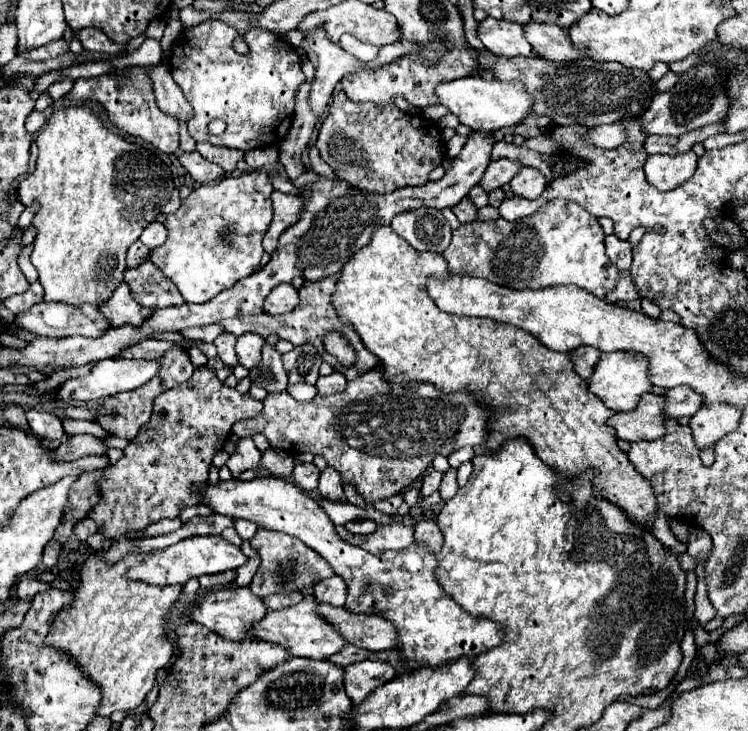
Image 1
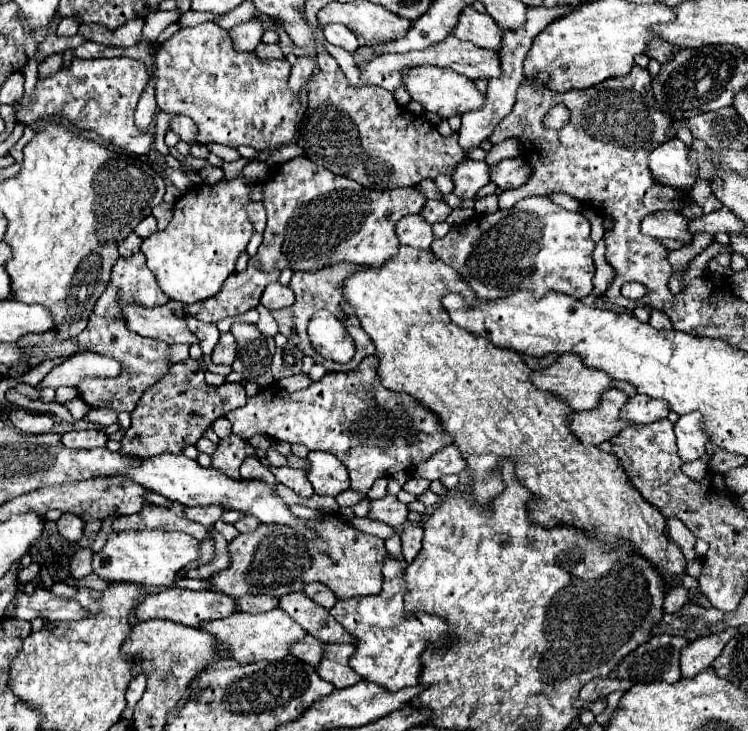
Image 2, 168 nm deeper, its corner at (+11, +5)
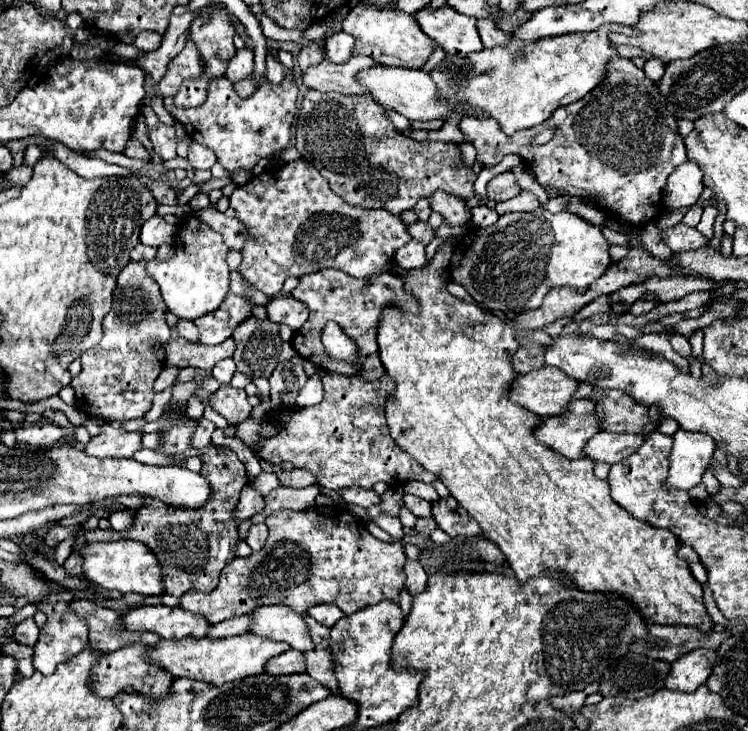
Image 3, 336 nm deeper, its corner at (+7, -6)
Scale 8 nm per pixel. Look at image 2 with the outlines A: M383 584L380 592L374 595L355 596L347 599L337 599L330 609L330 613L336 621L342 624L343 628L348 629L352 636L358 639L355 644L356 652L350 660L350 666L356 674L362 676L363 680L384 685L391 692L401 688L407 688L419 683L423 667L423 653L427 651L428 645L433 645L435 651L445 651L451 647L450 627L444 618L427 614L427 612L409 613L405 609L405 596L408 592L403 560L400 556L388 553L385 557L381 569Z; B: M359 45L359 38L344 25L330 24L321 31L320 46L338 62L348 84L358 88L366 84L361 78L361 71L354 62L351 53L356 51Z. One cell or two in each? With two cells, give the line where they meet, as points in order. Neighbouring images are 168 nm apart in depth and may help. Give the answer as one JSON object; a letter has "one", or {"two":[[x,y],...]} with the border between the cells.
{"A":"one","B":{"two":[[321,38],[334,45],[340,45],[350,53]]}}

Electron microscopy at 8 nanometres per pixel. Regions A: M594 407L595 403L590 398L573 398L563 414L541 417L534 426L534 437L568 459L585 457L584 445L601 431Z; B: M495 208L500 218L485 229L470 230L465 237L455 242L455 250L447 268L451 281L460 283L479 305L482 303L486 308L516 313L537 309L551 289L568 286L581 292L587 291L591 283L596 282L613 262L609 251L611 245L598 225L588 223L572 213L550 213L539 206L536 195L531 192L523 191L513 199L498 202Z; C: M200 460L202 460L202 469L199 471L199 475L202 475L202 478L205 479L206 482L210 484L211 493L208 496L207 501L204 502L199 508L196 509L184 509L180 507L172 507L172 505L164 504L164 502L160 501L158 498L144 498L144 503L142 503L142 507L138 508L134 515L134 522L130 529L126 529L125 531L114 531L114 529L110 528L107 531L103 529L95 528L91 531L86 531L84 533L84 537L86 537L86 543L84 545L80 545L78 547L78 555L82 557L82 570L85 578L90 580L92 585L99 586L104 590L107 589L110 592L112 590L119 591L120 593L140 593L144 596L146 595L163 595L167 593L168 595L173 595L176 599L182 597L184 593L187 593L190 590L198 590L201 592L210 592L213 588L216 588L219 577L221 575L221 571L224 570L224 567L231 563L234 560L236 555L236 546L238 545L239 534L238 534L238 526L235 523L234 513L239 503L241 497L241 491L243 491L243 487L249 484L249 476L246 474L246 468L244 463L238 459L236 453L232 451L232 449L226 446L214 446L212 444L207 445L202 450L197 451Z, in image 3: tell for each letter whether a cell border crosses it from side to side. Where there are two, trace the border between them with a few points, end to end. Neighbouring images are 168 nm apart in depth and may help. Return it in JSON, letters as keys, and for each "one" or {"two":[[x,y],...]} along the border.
{"A":"one","B":{"two":[[538,205],[534,210],[504,212],[500,215]]},"C":{"two":[[87,542],[120,539],[141,542],[155,556],[162,574],[161,585],[164,592]]}}

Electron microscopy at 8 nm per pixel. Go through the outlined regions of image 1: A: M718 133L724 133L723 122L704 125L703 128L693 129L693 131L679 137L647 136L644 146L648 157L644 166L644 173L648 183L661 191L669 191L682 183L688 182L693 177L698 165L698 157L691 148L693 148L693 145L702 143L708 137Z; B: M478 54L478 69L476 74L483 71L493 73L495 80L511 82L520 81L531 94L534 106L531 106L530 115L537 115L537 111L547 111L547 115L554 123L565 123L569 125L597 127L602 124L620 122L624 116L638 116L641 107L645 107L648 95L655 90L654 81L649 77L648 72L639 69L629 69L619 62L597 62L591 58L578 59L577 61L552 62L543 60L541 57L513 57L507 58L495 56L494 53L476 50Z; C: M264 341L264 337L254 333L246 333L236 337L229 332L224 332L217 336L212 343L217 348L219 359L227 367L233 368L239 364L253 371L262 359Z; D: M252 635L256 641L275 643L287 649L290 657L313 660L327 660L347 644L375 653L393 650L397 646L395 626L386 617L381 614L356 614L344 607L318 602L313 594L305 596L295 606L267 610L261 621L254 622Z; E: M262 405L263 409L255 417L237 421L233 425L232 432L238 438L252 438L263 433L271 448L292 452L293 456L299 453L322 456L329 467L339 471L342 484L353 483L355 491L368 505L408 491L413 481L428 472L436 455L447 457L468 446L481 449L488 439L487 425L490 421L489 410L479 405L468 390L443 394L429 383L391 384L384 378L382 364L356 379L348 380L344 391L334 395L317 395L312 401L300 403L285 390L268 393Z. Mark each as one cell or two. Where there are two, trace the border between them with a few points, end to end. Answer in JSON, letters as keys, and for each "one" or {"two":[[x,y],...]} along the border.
{"A":{"two":[[690,150],[677,154],[655,153],[648,155]]},"B":"one","C":{"two":[[237,337],[234,342],[234,353],[238,363]]},"D":{"two":[[318,602],[315,605],[317,613],[328,624],[331,624],[348,643]]},"E":"one"}

